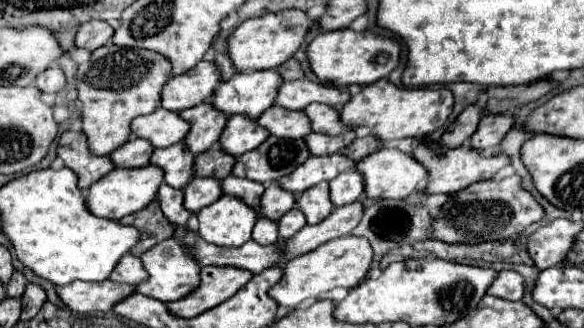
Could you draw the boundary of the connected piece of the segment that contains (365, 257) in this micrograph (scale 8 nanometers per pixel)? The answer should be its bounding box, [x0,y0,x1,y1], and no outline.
[269,237,373,307]

